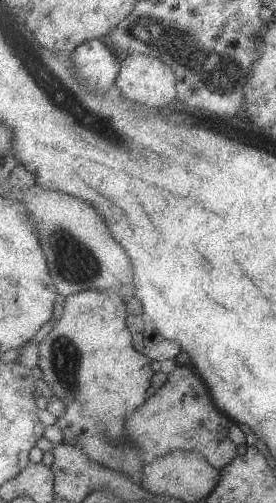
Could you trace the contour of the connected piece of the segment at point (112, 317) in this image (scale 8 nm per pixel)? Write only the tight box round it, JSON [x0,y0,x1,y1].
[39,289,155,486]

